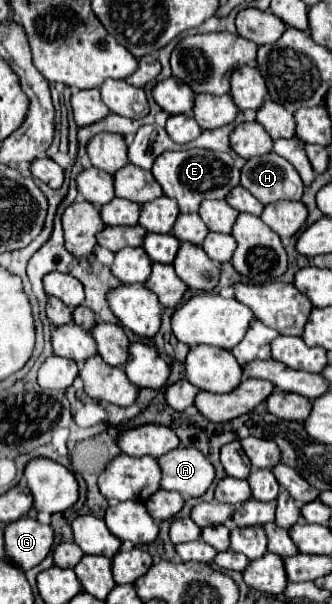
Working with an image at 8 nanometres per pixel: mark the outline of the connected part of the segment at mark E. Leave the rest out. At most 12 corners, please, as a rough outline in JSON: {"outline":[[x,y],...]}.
{"outline":[[162,153],[152,167],[180,213],[240,183],[230,153]]}

